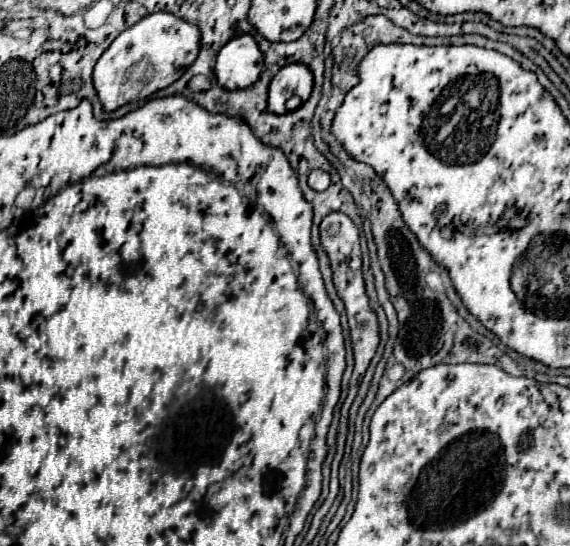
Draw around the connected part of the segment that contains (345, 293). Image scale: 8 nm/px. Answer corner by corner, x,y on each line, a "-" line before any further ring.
332,212
328,214
322,224
320,224
320,238
322,238
322,246
330,256
330,266
334,272
334,286
338,290
338,296
342,298
344,306
346,306
346,314
348,314
348,324
350,324
350,334
352,334
352,346
354,346
354,376
350,380
350,392
348,398
344,402
344,414
350,410
350,404
354,402
356,394
358,394
358,384
360,378
364,376
370,360
376,354
376,348
380,344
380,326
378,326
378,318
376,312
370,308
370,298
366,296
366,284
362,278
362,252
360,252
360,232
354,226
354,222
342,214
342,212

